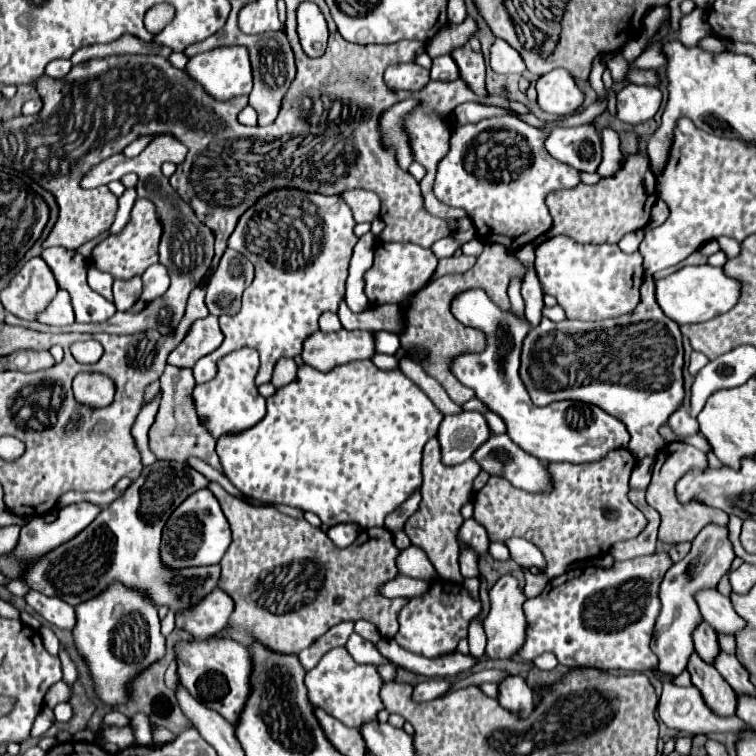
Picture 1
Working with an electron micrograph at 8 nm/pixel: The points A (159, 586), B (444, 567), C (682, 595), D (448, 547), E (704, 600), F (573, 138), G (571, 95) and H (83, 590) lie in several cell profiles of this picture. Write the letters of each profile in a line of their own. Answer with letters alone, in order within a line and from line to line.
A H
B D
C
E
F
G

